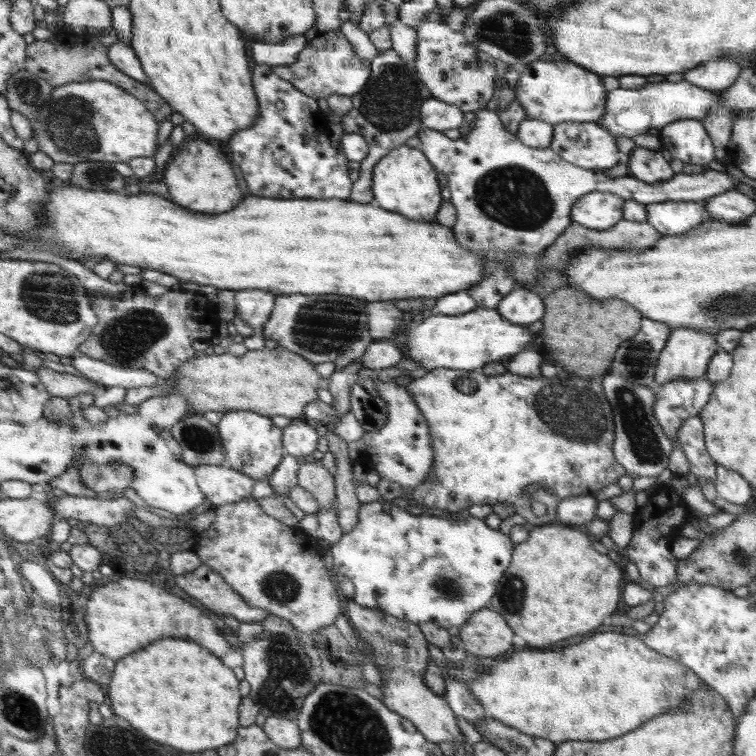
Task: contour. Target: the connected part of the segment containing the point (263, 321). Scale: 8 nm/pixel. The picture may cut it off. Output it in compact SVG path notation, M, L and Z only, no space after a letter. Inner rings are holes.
M266 290L235 291L236 314L240 316L255 333L260 333L271 320L275 310L276 295Z

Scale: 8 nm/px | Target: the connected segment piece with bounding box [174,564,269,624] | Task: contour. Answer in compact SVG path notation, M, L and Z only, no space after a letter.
M202 564L182 576L174 575L174 580L183 592L234 624L239 621L262 621L269 615L268 611L252 606L228 585L219 571L208 565Z

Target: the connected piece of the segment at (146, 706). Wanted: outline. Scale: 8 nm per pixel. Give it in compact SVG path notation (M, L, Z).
M160 639L152 642L152 646L146 646L144 650L138 650L136 654L130 654L128 658L119 660L107 691L118 716L130 720L132 726L148 734L148 738L174 746L182 752L200 752L230 744L240 728L238 708L243 702L238 694L238 680L234 672L228 666L224 666L220 658L216 658L206 648L190 640Z

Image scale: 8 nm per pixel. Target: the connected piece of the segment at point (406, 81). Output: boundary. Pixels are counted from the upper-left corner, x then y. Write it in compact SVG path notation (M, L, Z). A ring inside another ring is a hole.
M394 50L380 52L371 60L370 76L360 92L353 94L352 110L342 116L344 133L361 134L367 141L369 152L360 161L359 179L355 182L350 198L360 204L374 204L372 195L373 170L380 158L384 158L392 149L406 144L408 138L421 133L422 119L420 107L424 100L431 97L430 91L418 77L416 67L412 63L401 60Z

